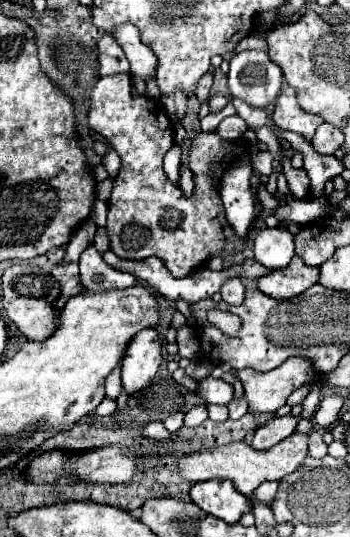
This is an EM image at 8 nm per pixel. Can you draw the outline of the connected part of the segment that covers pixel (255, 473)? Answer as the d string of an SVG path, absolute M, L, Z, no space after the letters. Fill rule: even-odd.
M293 432L289 438L279 442L275 448L267 452L253 450L245 442L231 442L227 446L215 446L215 448L201 448L199 452L185 456L179 460L179 468L183 478L189 482L205 482L205 480L231 480L235 488L243 494L249 496L253 490L267 482L267 480L281 480L287 474L293 474L303 460L307 458L307 448L309 448L309 436L301 432Z

